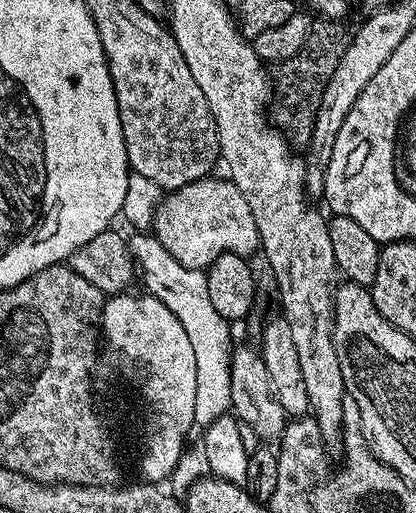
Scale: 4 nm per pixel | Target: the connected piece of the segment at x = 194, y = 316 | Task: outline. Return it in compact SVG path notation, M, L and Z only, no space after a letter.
M133 233L127 239L129 252L133 254L139 279L145 282L144 290L153 295L187 329L187 338L191 341L191 349L195 349L195 424L198 428L210 427L219 417L230 414L231 401L231 369L229 356L235 346L233 335L229 332L230 320L225 319L211 305L211 297L207 293L207 274L204 270L187 269L159 245L157 236L152 233Z

